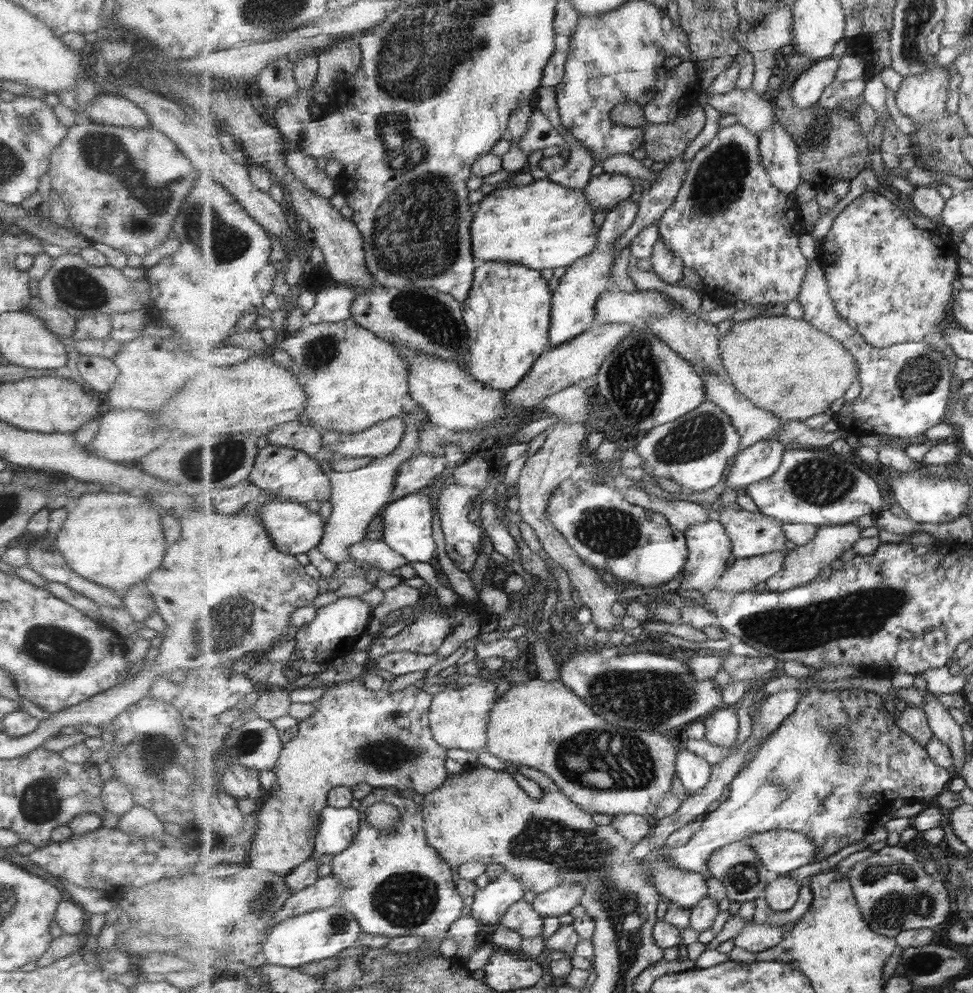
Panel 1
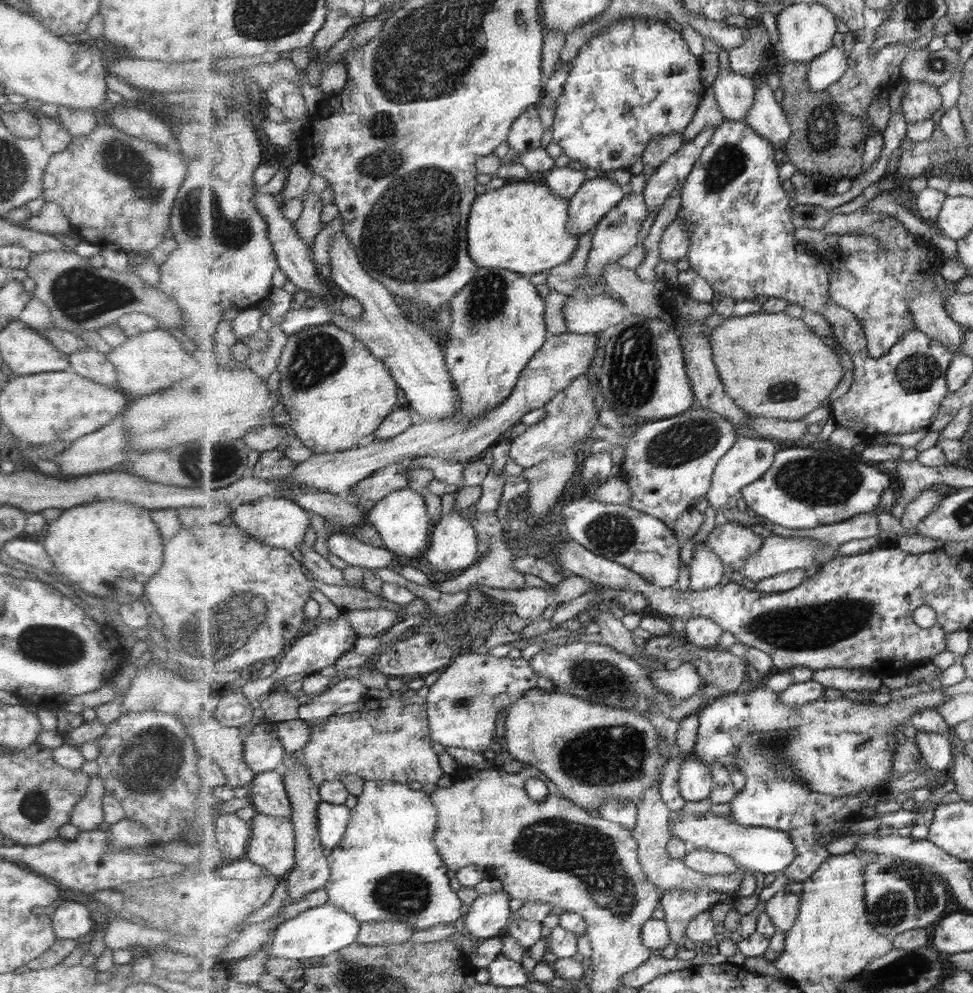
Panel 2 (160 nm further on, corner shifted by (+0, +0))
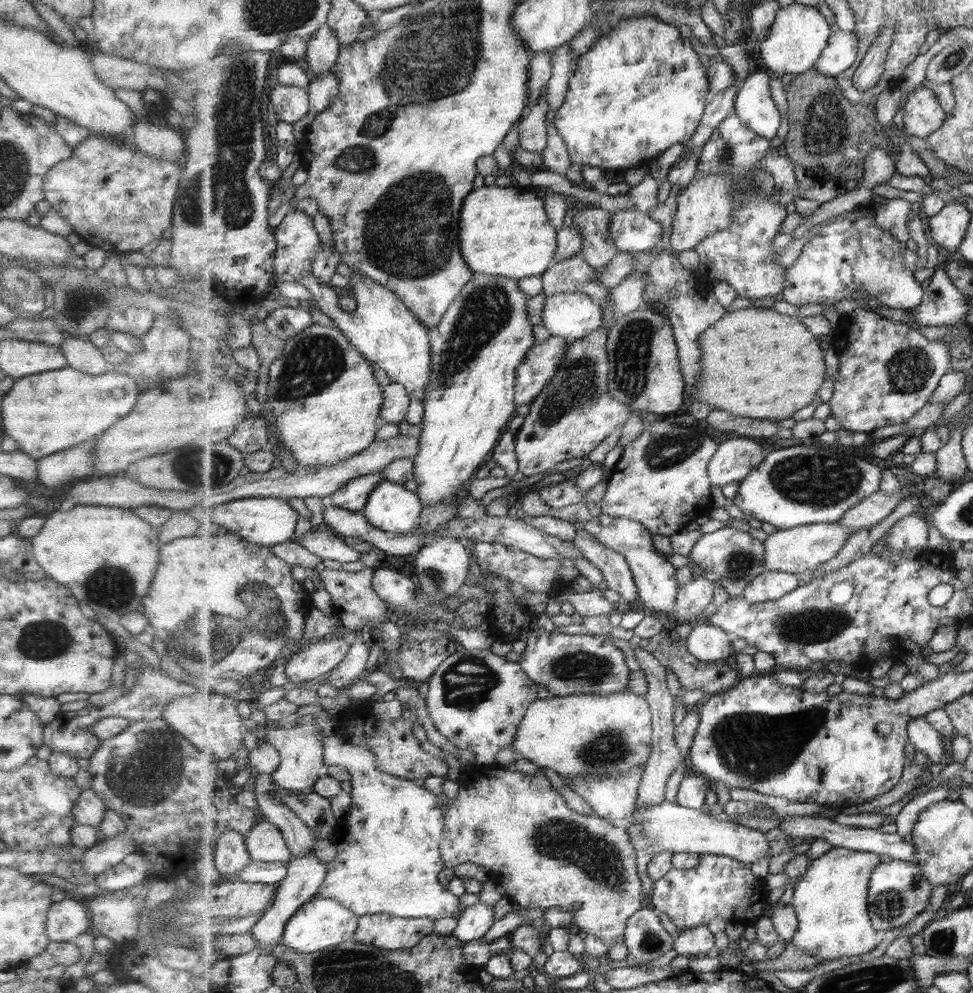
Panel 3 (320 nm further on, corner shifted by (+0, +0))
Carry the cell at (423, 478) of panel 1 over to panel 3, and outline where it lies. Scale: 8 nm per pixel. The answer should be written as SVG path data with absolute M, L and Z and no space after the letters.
M371 473L345 484L341 490L337 490L326 502L349 511L364 511L369 504L371 492L385 482L383 474Z

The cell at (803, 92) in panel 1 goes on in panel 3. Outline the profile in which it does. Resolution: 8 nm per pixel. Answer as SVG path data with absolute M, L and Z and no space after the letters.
M838 30L830 37L830 45L823 51L816 68L823 74L838 77L858 59L858 43L856 32Z

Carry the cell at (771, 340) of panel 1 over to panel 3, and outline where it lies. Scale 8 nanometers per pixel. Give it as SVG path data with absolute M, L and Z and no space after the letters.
M773 308L738 309L726 312L719 322L707 329L700 340L702 372L699 386L692 392L693 402L707 402L715 410L727 410L735 416L755 420L779 421L791 418L797 410L816 400L817 390L825 381L825 356L818 339L801 318L779 314Z

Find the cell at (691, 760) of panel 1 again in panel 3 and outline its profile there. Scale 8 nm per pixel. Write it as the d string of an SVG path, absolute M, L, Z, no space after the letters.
M691 769L681 781L676 802L690 809L706 808L707 791L714 783L701 772Z

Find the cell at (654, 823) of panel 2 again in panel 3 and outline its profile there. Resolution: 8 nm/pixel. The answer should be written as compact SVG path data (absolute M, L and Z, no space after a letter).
M640 645L633 649L635 660L640 662L640 668L646 674L649 690L646 697L650 702L654 713L654 738L651 742L652 751L649 760L644 768L641 786L639 787L638 809L646 809L656 804L661 804L665 801L665 790L672 774L677 772L680 764L683 762L682 752L676 742L675 722L673 722L673 694L667 688L667 668L657 660L653 654L643 650Z

